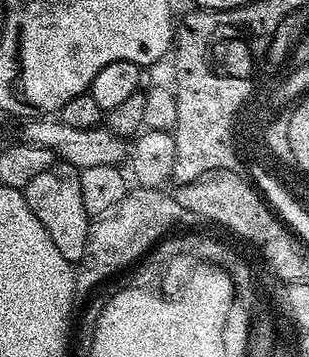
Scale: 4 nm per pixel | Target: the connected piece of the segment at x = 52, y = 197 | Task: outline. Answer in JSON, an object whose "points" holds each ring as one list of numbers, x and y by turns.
{"points":[[55,164,50,169,40,172,24,187,24,193,28,200,28,208,36,212,36,220,48,228,48,236,52,236,52,244,64,260,71,264,82,261,84,248,88,240,92,215,84,208,84,196,80,196,79,171,67,164]]}

